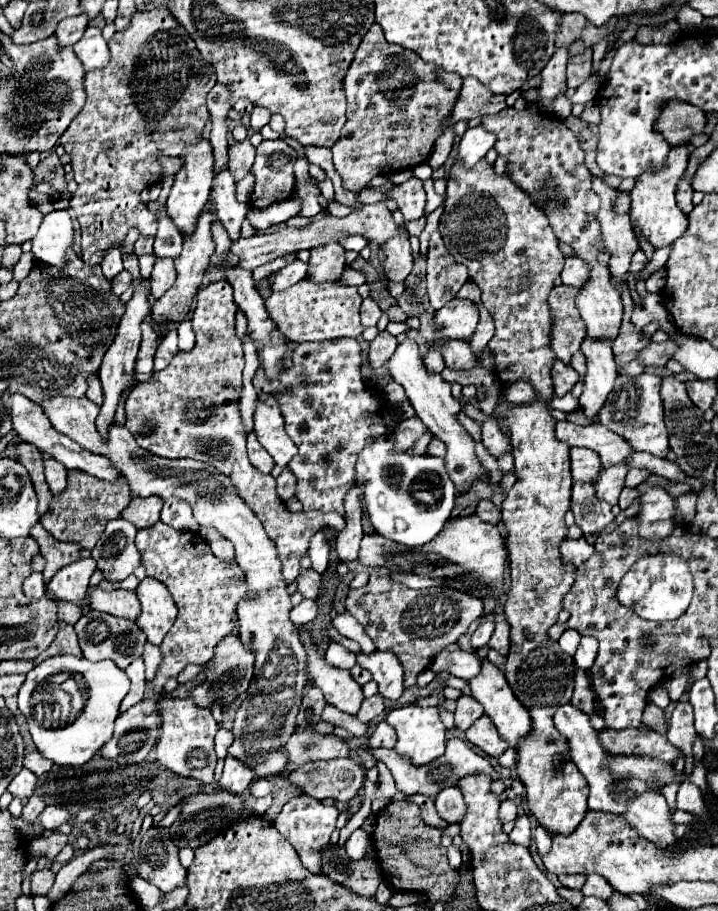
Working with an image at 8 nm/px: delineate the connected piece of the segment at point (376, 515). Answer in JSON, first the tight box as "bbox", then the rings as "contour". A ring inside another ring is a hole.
{"bbox":[363,433,457,547],"contour":[[[387,433],[363,449],[367,471],[365,479],[365,507],[371,525],[379,535],[405,547],[421,547],[429,543],[449,521],[455,507],[457,489],[447,473],[445,461],[431,455],[409,455],[395,451],[395,437]]]}

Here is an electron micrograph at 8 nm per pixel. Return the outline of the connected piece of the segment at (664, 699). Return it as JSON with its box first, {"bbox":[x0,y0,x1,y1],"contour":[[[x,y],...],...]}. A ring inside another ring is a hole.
{"bbox":[649,685,669,709],"contour":[[[661,685],[653,687],[653,689],[649,691],[649,697],[651,697],[651,701],[653,701],[657,707],[661,707],[661,709],[665,709],[665,707],[669,705],[669,697],[667,697],[667,691],[665,691]]]}

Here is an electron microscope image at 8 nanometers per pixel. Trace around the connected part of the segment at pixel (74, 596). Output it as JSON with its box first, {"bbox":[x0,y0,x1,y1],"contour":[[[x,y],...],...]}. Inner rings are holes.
{"bbox":[47,559,95,603],"contour":[[[79,559],[75,563],[59,569],[47,587],[51,593],[55,593],[57,599],[77,603],[87,597],[89,579],[91,579],[93,571],[95,571],[93,559]]]}

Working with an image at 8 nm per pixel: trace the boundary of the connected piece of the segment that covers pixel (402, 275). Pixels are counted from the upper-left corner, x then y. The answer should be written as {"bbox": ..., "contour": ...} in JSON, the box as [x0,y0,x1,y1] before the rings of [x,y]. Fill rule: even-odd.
{"bbox":[383,237,413,283],"contour":[[[393,237],[383,245],[385,253],[385,279],[403,283],[413,269],[413,257],[407,237]]]}

